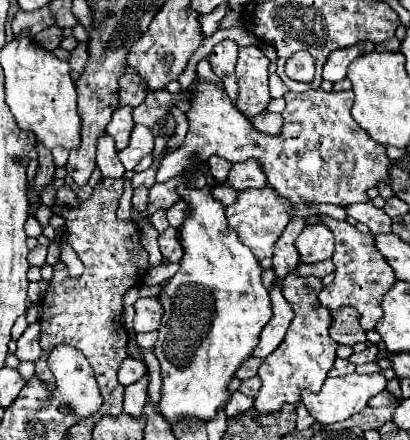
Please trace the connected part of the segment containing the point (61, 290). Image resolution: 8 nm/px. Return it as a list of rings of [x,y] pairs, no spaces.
[[[104,177],[94,187],[92,197],[86,199],[86,201],[78,201],[78,197],[74,195],[74,191],[70,187],[58,189],[56,203],[50,207],[50,211],[54,215],[64,217],[68,243],[74,249],[74,253],[78,255],[78,259],[84,263],[84,273],[80,277],[70,277],[70,273],[68,273],[68,269],[66,269],[66,265],[62,261],[58,261],[54,265],[54,277],[52,277],[52,281],[48,285],[48,291],[46,291],[44,299],[42,299],[42,317],[40,317],[40,323],[42,323],[42,339],[40,339],[42,355],[36,361],[36,375],[40,375],[40,379],[52,391],[54,389],[54,375],[48,369],[48,363],[46,363],[48,353],[60,343],[68,343],[68,345],[78,347],[86,355],[86,359],[90,361],[90,365],[94,369],[94,375],[96,375],[96,381],[98,381],[98,387],[100,387],[100,393],[102,393],[102,399],[104,399],[102,409],[100,409],[102,415],[118,415],[118,413],[122,413],[124,387],[120,387],[120,383],[116,379],[118,367],[126,359],[126,343],[128,343],[128,333],[126,333],[126,329],[124,329],[124,325],[120,321],[120,317],[122,317],[122,295],[130,287],[140,283],[142,271],[150,269],[148,253],[140,245],[138,225],[134,221],[120,221],[116,217],[116,207],[118,207],[118,201],[122,197],[122,191],[124,191],[124,181],[122,179],[110,179],[110,177]]]

